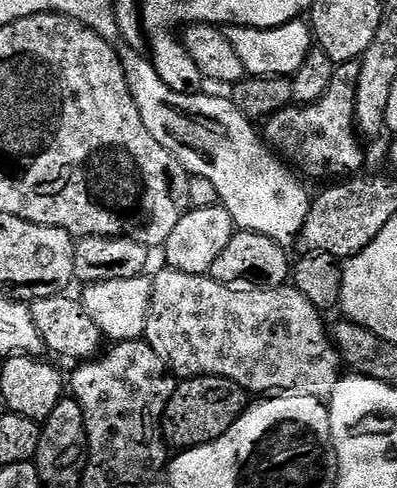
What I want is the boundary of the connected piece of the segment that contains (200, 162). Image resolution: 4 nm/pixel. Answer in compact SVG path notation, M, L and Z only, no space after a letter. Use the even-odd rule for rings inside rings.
M129 46L118 48L119 60L125 69L125 81L129 93L133 93L133 101L137 101L137 113L141 113L141 121L145 121L145 129L157 137L177 161L191 175L205 177L205 181L213 181L213 189L217 189L219 203L229 209L236 228L241 231L261 233L273 241L284 245L298 240L303 234L305 217L309 217L312 196L302 187L300 176L278 155L265 146L258 130L254 131L252 120L246 119L230 101L230 98L219 95L202 95L196 93L186 95L177 93L161 81L157 69L150 60Z

